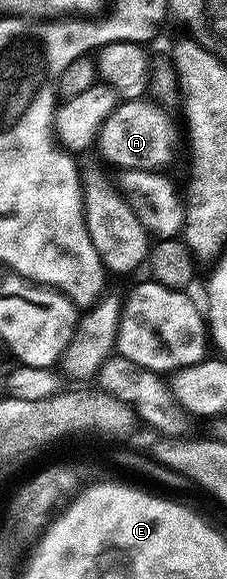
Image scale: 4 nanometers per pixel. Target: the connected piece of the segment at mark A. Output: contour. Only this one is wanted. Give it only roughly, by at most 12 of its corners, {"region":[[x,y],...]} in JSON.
{"region":[[123,100],[97,147],[123,170],[163,172],[175,126],[155,102]]}

